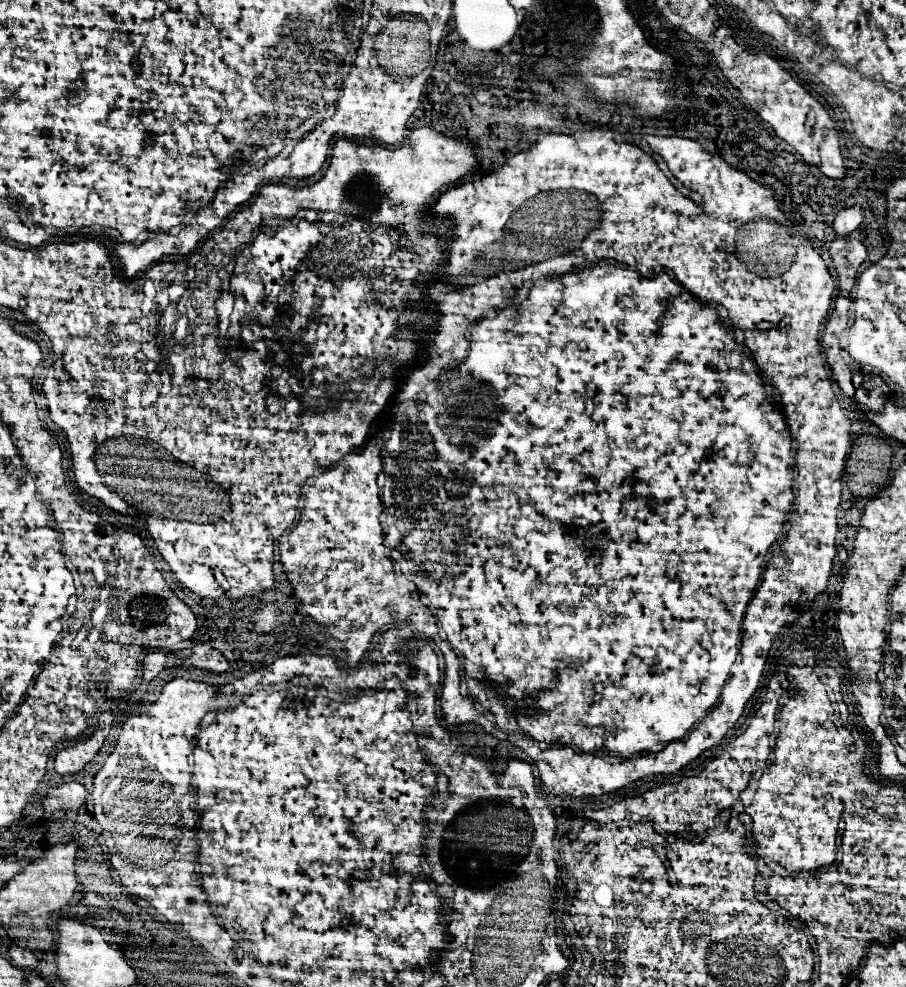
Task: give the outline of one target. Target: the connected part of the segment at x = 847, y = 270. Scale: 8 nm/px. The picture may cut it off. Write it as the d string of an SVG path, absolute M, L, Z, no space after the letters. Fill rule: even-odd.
M839 236L839 238L835 238L833 242L830 242L829 254L833 261L833 266L837 270L838 279L841 277L856 279L859 266L867 258L865 246L859 240L851 238L851 236L845 236L845 238Z

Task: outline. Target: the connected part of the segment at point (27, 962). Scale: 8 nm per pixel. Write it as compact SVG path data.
M11 946L9 948L9 956L11 960L17 964L17 966L23 966L23 968L35 968L39 964L39 958L33 954L33 950L23 950L21 946Z

